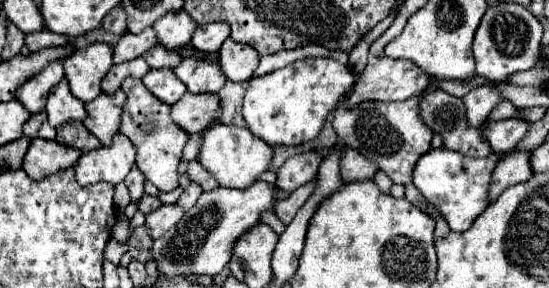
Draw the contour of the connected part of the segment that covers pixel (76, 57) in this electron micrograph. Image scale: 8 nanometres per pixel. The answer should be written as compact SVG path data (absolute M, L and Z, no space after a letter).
M91 43L65 57L63 69L71 93L81 101L91 101L101 93L101 79L113 65L113 49L107 43Z

